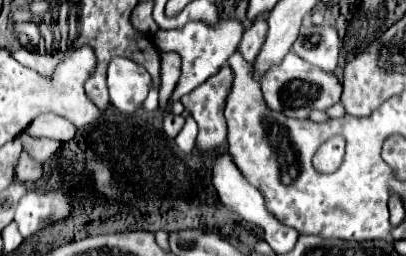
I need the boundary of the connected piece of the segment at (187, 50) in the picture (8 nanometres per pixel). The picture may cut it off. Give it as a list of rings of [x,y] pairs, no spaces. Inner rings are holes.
[[[221,20],[219,26],[215,26],[215,28],[211,28],[203,22],[187,22],[179,30],[159,30],[155,34],[155,46],[163,52],[177,52],[183,60],[179,82],[177,82],[177,86],[169,98],[169,106],[165,112],[171,112],[171,108],[177,100],[181,100],[187,92],[191,92],[199,84],[203,84],[209,76],[219,72],[223,62],[237,50],[241,36],[243,36],[243,26],[237,20]]]

